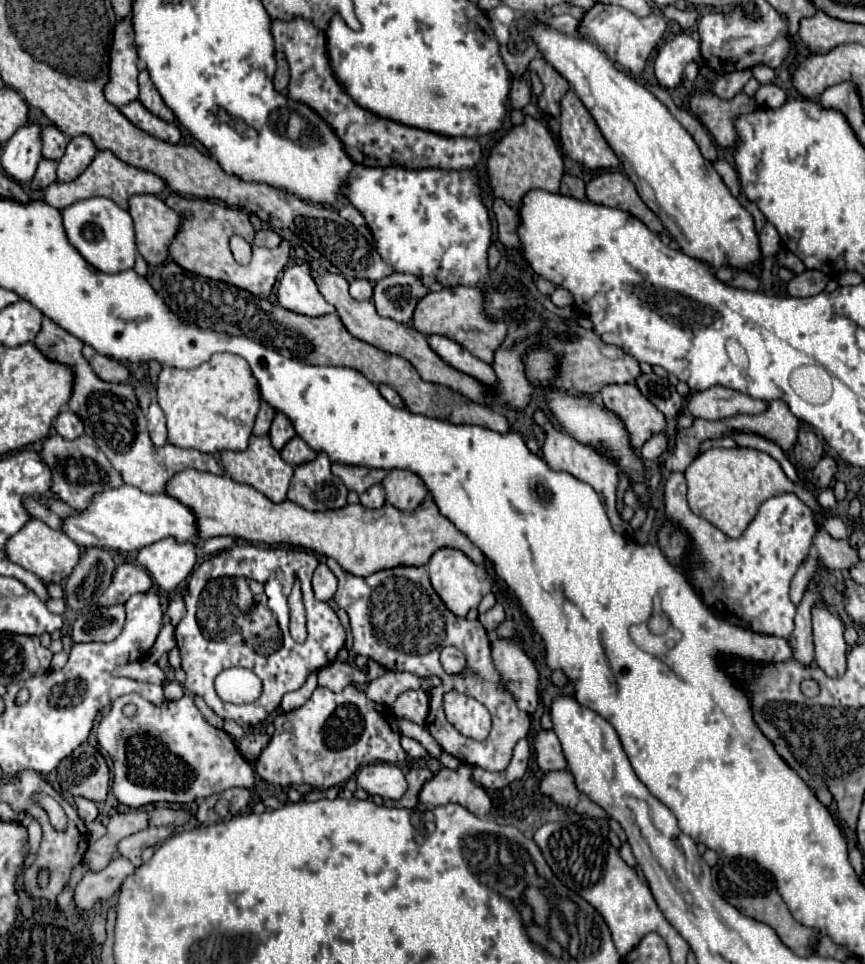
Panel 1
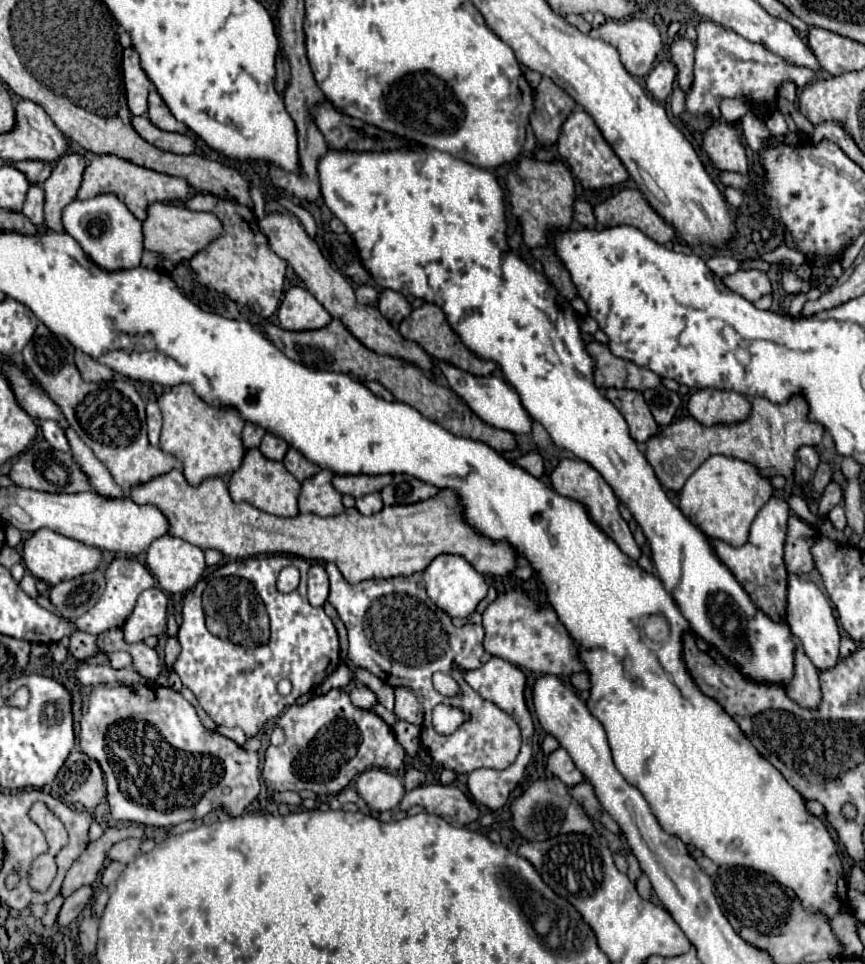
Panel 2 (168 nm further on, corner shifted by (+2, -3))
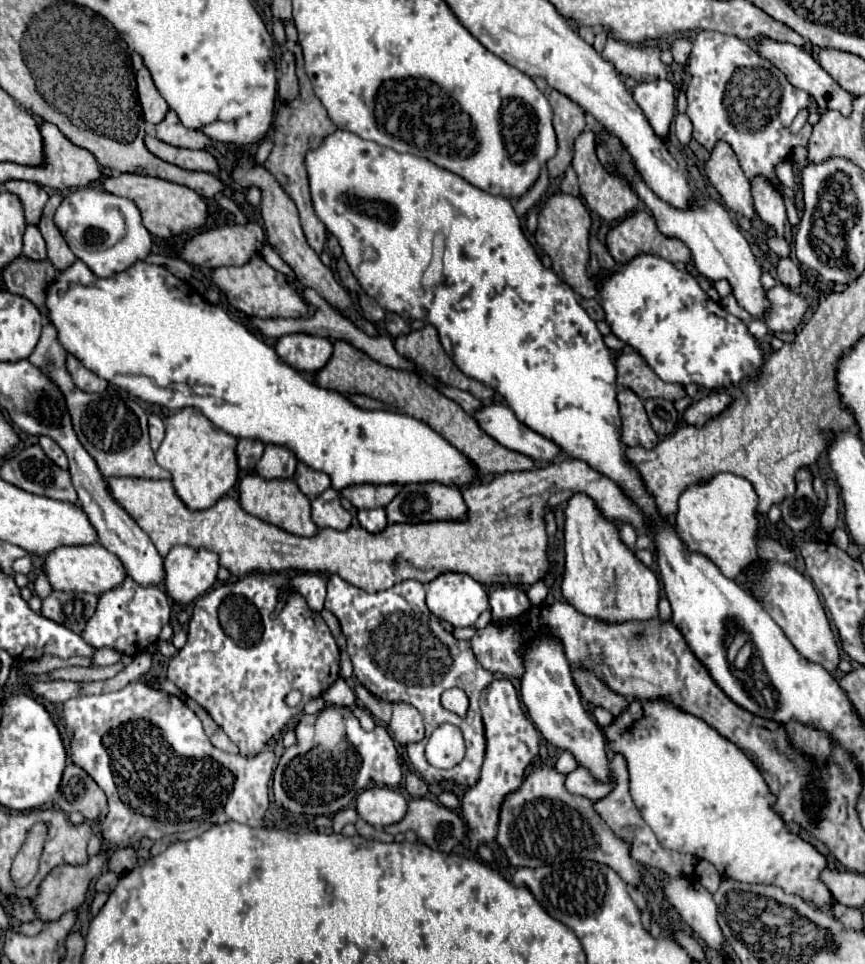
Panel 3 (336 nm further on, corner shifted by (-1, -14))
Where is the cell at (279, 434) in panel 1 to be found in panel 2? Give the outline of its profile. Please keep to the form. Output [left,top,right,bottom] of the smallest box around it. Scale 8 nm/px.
[259,432,289,460]

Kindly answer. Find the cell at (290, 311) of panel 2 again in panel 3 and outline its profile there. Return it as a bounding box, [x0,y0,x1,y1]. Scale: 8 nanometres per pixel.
[276,333,332,375]

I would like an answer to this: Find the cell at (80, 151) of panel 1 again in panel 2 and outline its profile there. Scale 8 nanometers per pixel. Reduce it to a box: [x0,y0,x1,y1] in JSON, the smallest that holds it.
[45,152,87,230]

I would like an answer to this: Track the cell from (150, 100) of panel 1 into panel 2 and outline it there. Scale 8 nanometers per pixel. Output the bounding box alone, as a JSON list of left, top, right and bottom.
[147,86,187,134]

